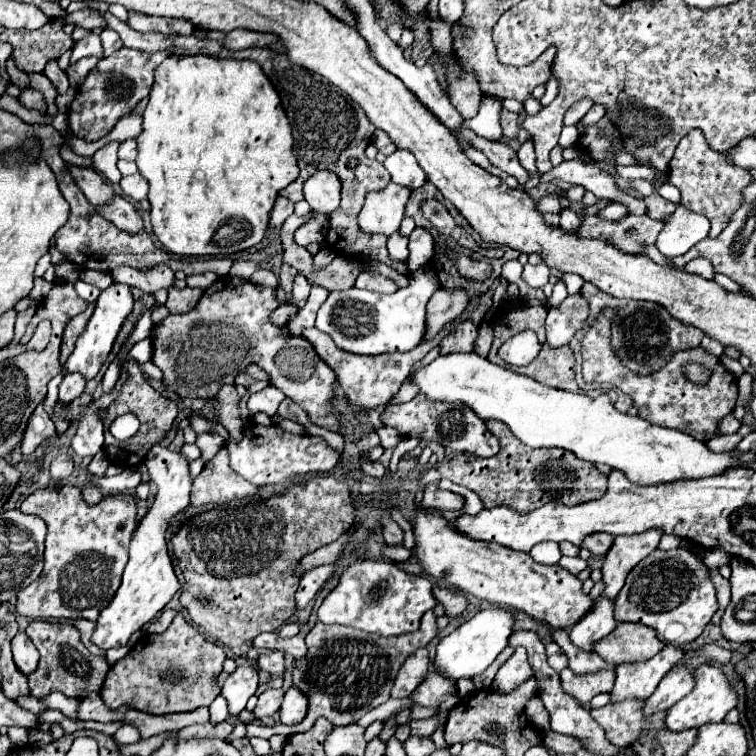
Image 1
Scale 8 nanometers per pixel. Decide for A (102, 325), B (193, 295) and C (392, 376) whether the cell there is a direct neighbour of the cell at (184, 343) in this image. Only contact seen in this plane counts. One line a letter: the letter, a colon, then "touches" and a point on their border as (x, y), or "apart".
A: apart
B: touches (193, 307)
C: touches (320, 356)

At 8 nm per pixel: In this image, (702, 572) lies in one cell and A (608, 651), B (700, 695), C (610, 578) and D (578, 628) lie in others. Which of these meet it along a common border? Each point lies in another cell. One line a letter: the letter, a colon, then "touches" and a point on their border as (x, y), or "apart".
A: touches (647, 626)
B: apart
C: touches (631, 569)
D: touches (613, 611)

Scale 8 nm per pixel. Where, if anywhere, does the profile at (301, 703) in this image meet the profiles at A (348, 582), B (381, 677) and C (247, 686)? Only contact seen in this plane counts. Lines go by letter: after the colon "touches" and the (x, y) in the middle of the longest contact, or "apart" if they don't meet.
A: apart
B: touches (308, 701)
C: apart

